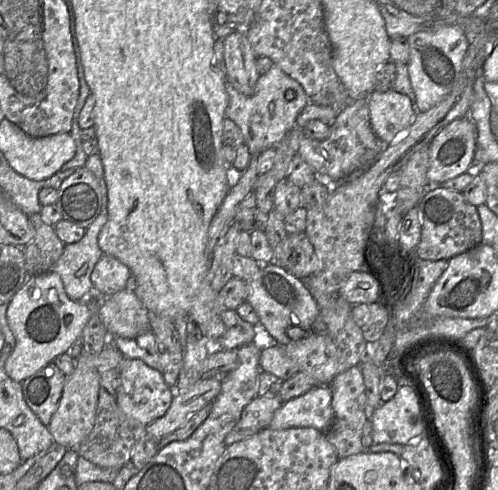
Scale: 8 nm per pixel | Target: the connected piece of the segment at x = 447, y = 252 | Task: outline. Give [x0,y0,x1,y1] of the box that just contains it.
[413,186,482,260]

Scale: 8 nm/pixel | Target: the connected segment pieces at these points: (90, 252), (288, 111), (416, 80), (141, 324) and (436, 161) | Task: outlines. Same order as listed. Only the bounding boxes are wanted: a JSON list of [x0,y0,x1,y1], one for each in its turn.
[[51,155,108,302],[225,63,310,155],[407,25,469,112],[99,275,151,339],[427,117,477,184]]

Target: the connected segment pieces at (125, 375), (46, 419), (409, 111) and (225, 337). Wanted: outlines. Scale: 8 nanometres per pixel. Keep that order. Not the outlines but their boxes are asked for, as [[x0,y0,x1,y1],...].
[[117,358,175,427],[22,363,66,426],[368,89,415,144],[220,310,255,349]]

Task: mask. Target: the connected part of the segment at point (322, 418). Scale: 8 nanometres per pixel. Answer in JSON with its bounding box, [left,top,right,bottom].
[268,385,333,433]

